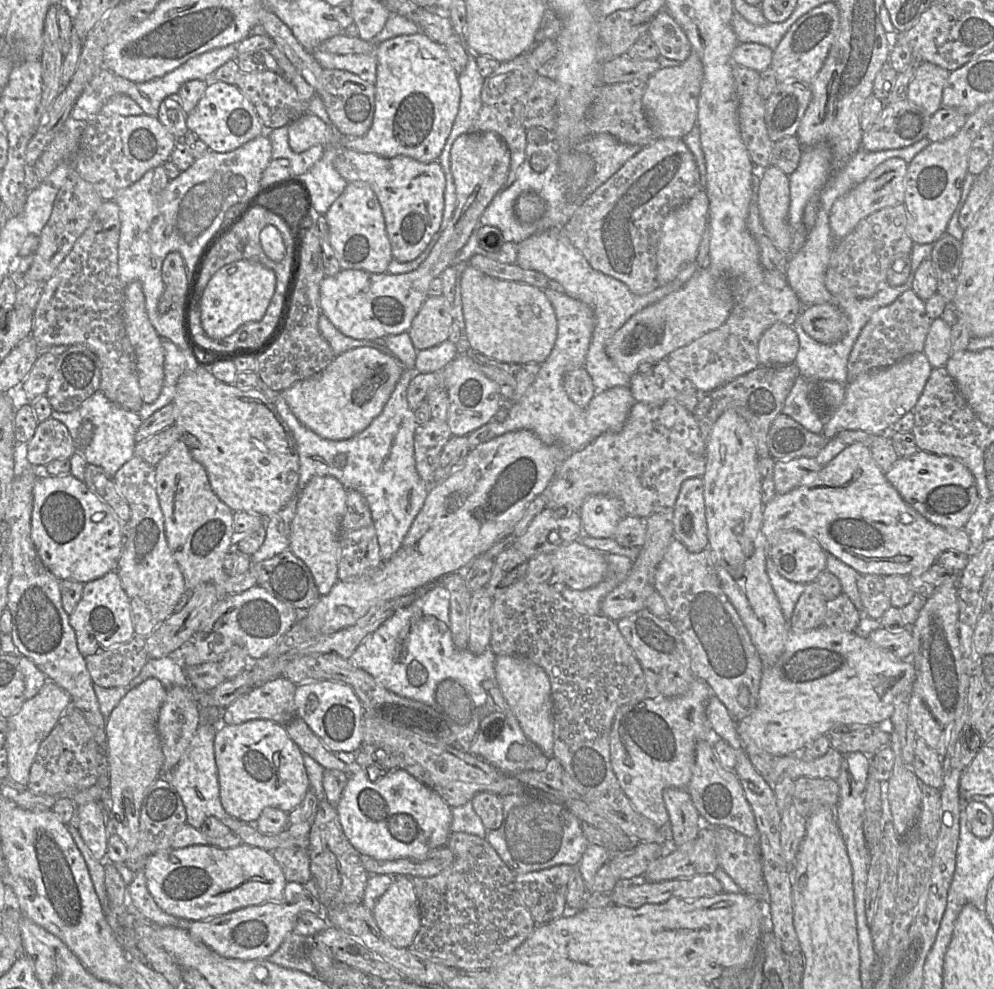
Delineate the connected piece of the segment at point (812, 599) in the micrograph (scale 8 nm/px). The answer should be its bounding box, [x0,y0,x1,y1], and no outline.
[789,582,827,631]

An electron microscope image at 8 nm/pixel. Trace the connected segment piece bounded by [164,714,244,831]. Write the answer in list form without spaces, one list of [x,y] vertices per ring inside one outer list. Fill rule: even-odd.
[[[202,714],[198,729],[186,748],[181,760],[176,767],[164,778],[179,793],[187,815],[187,822],[192,827],[200,830],[203,822],[211,816],[218,818],[231,831],[235,831],[244,822],[229,815],[220,801],[218,770],[215,761],[214,742],[218,726],[202,722]]]

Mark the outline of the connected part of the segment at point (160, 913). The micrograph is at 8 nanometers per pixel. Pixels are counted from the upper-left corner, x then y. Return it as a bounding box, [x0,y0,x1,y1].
[127,871,193,930]

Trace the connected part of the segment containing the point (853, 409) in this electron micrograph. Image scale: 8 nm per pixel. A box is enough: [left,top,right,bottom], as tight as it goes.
[822,352,932,440]

